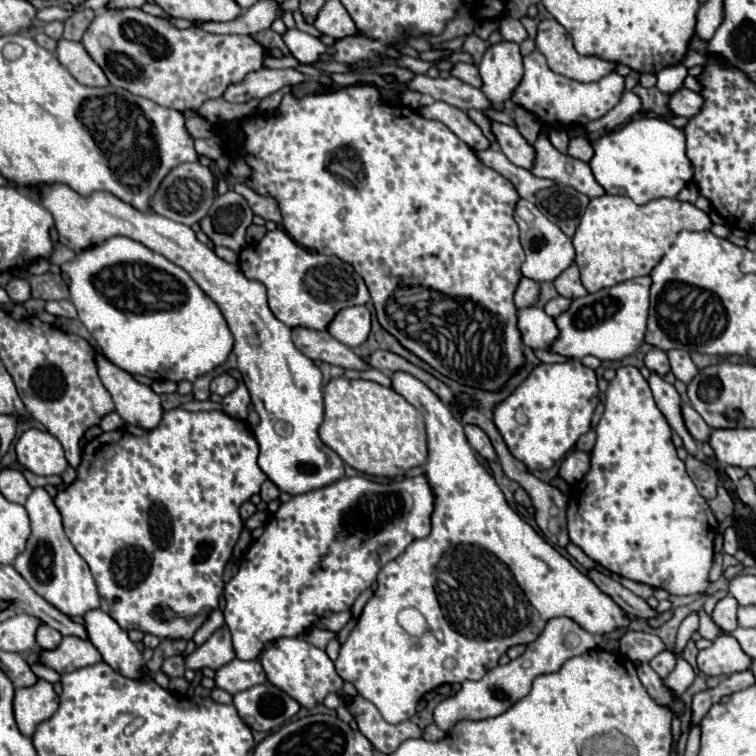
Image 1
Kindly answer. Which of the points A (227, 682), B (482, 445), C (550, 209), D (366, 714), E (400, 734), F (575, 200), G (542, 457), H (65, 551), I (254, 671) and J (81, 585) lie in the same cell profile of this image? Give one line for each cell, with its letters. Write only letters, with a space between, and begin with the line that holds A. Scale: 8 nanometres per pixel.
A I
B
C F
D E
G
H J

